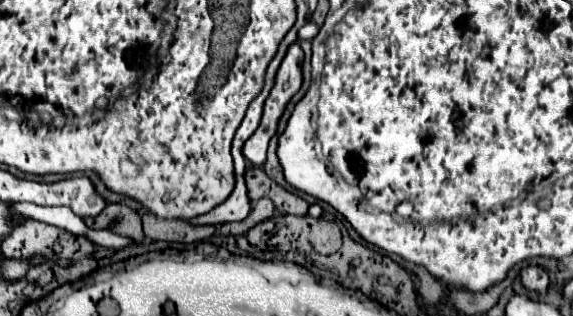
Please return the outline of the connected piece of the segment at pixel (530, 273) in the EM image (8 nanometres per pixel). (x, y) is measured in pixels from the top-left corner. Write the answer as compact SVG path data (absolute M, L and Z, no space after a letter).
M525 266L521 270L521 282L525 288L541 292L541 290L547 290L549 276L547 276L545 268L541 268L541 266Z

